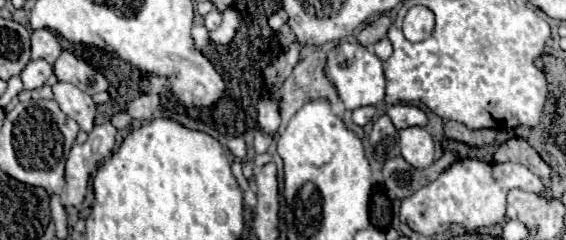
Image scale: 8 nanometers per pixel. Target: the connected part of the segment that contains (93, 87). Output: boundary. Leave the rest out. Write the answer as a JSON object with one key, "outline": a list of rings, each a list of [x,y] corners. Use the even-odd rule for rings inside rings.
{"outline":[[[64,50],[60,54],[60,58],[56,60],[54,74],[58,80],[72,82],[74,86],[78,86],[80,90],[84,90],[90,96],[94,96],[98,92],[106,92],[110,88],[110,82],[102,72],[98,72],[96,68],[92,68],[84,60],[76,58],[68,50]]]}

